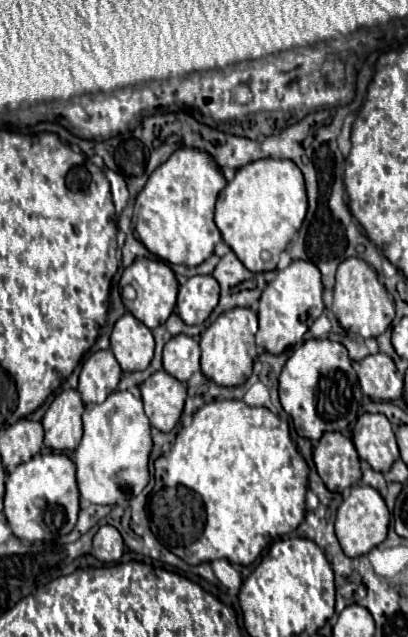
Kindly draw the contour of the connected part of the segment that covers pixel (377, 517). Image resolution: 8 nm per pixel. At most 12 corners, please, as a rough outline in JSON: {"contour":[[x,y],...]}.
{"contour":[[354,485],[336,513],[348,557],[378,547],[390,525],[382,495]]}

